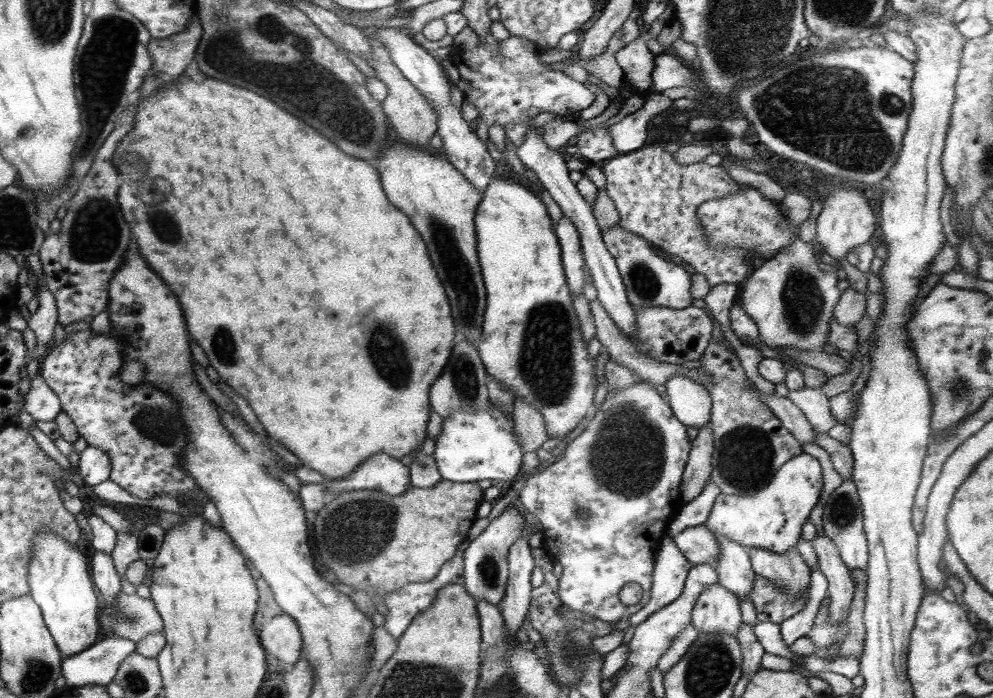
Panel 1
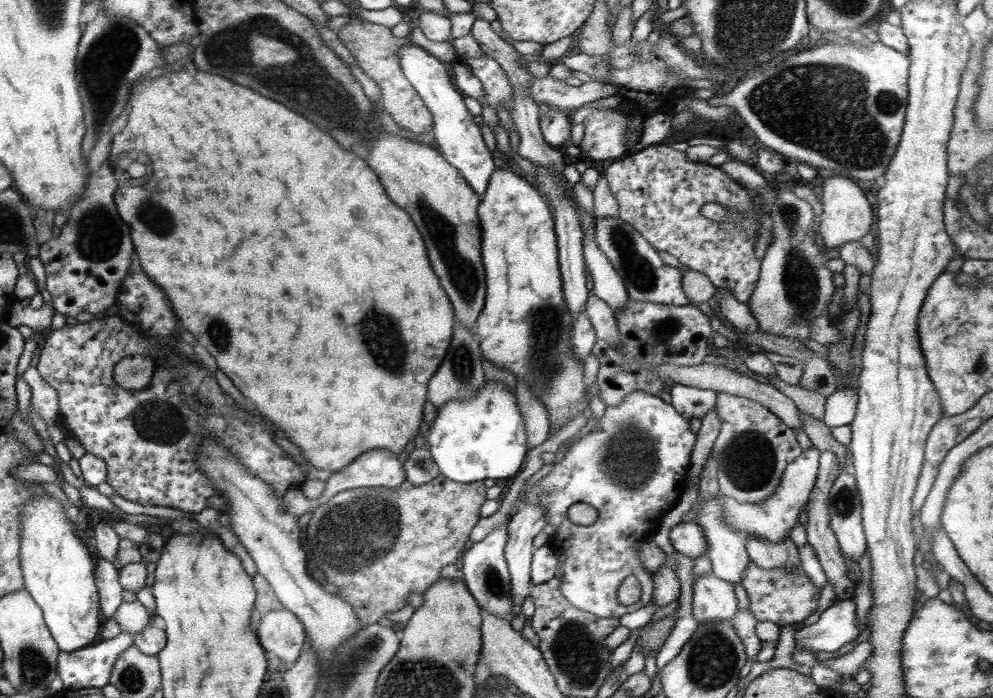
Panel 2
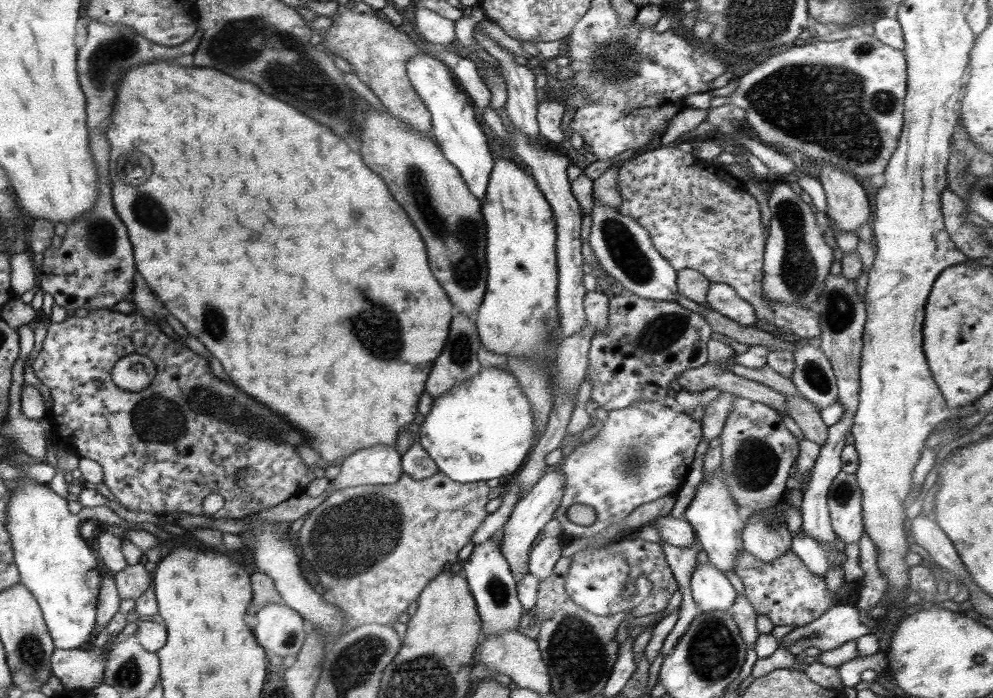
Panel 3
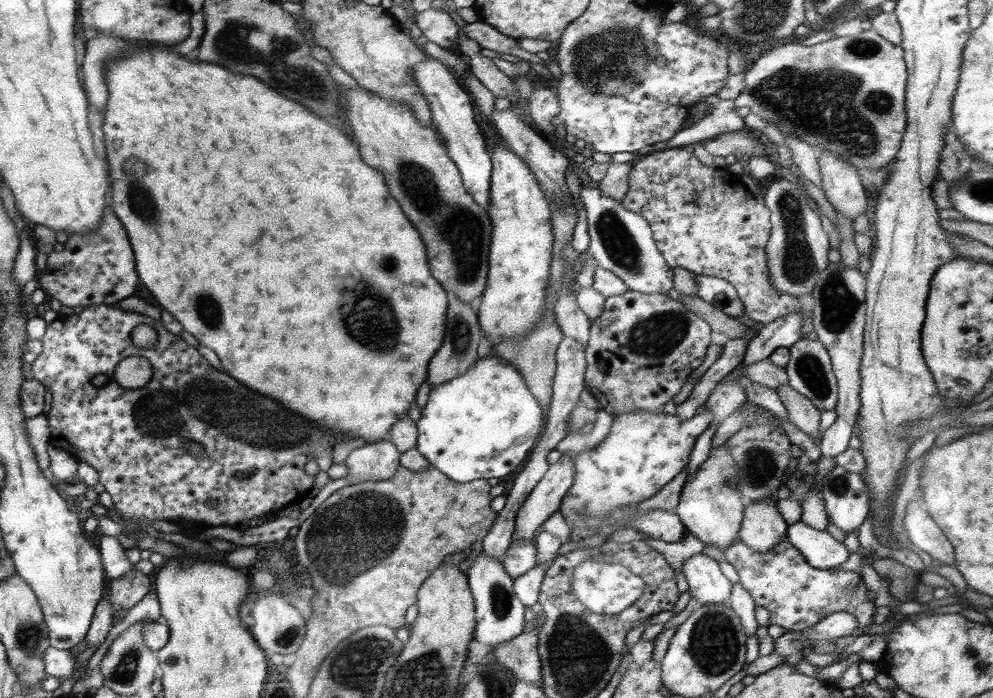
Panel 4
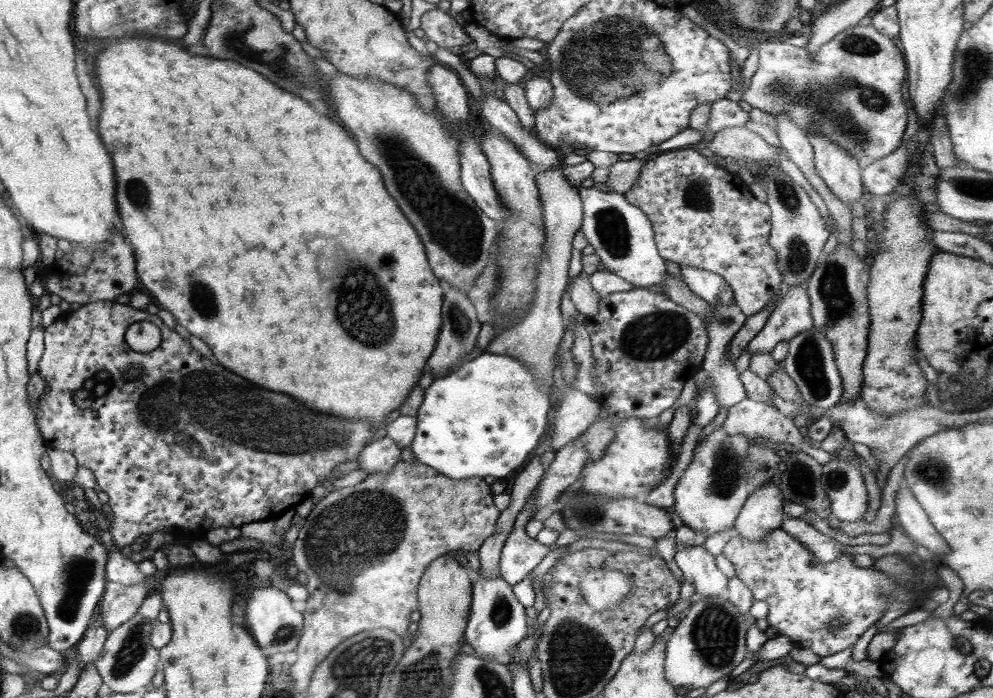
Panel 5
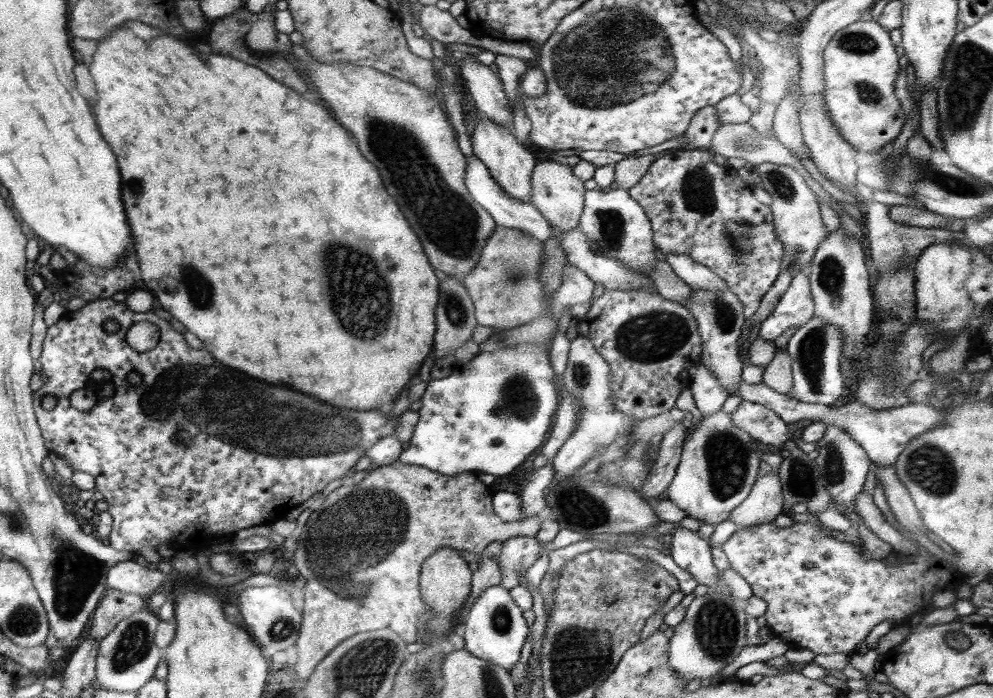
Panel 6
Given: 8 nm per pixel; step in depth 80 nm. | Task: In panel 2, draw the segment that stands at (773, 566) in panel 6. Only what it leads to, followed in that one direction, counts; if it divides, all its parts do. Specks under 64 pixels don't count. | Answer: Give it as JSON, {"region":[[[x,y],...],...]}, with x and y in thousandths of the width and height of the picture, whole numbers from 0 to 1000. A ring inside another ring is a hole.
{"region":[[[754,802],[754,809],[748,818],[746,837],[754,857],[754,874],[762,890],[774,888],[787,898],[793,893],[809,891],[823,872],[826,845],[820,840],[806,808],[801,819],[794,819],[791,814],[769,817]]]}

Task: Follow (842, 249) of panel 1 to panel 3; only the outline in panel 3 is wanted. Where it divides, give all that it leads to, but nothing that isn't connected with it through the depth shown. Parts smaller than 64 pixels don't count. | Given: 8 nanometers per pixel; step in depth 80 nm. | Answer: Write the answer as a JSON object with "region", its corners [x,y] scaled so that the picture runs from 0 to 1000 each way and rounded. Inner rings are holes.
{"region":[[[825,232],[823,258],[828,262],[833,284],[831,304],[833,312],[840,315],[841,327],[864,335],[864,328],[868,321],[873,319],[877,304],[874,279],[872,278],[873,272],[870,272],[864,261],[864,255],[856,246],[841,241],[835,232]]]}

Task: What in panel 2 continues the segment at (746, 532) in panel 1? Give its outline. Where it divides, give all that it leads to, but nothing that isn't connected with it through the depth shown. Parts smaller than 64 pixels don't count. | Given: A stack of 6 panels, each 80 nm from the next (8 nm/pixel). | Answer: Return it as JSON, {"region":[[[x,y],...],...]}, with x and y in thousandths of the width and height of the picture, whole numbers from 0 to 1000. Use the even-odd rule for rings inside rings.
{"region":[[[820,638],[817,639],[816,645],[808,646],[800,662],[794,665],[794,670],[790,673],[781,702],[778,702],[765,719],[746,721],[740,713],[725,709],[724,713],[728,722],[728,742],[733,749],[733,755],[737,755],[739,761],[745,761],[751,768],[761,766],[761,769],[777,778],[785,778],[792,769],[796,769],[796,761],[805,748],[806,734],[813,731],[816,706],[823,689],[826,650],[827,646]]]}

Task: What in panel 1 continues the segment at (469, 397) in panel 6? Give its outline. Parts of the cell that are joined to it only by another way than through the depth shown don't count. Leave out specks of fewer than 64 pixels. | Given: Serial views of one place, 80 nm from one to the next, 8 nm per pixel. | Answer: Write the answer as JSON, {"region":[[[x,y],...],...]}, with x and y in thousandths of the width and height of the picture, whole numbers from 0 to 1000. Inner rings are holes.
{"region":[[[495,576],[491,587],[481,587],[477,593],[457,587],[451,600],[445,602],[445,615],[438,632],[436,656],[444,685],[464,692],[515,689],[524,676],[528,652],[518,610],[518,599],[508,595],[505,583]]]}

